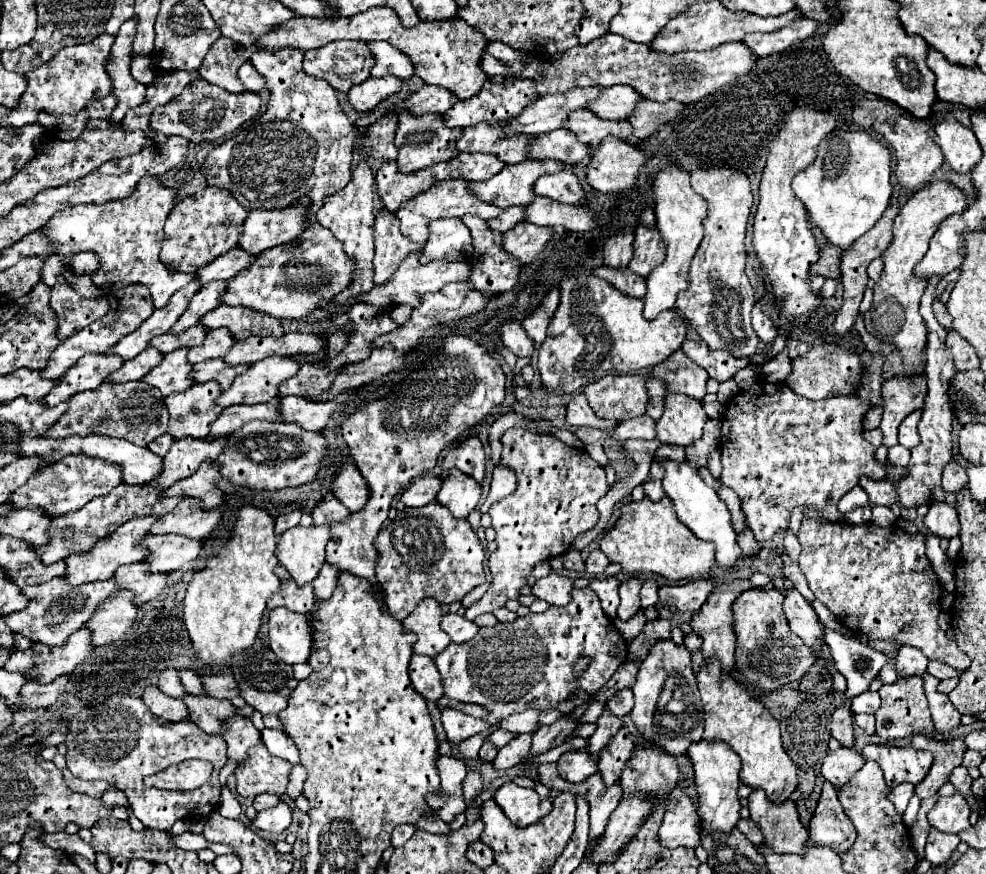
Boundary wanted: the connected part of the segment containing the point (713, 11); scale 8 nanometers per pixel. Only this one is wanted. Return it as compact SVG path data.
M707 1L703 5L691 5L691 9L687 9L687 13L671 19L661 33L651 41L653 49L665 51L665 53L679 53L679 51L707 51L707 49L715 49L723 43L733 43L733 41L743 41L745 35L749 33L773 33L779 31L783 27L787 27L791 21L803 17L801 11L791 9L785 15L777 15L777 17L759 17L759 15L751 15L751 13L737 13L737 11L729 11L721 1Z

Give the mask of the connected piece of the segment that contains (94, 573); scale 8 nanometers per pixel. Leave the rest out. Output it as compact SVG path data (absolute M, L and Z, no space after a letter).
M145 515L145 517L139 517L139 519L133 519L129 523L125 523L127 531L115 531L103 539L99 539L95 543L95 547L87 553L79 553L79 555L69 555L65 559L67 563L67 573L65 573L65 579L71 583L71 585L83 585L83 583L89 583L89 581L103 581L103 579L111 579L113 573L121 567L121 565L129 565L129 563L135 563L135 561L143 561L151 555L151 551L141 543L145 537L149 537L149 529L153 527L153 523L157 521L155 515Z

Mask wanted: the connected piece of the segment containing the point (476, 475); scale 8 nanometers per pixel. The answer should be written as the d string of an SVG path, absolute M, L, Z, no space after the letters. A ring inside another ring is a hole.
M471 435L459 447L447 451L443 465L441 465L443 467L441 477L445 477L451 469L459 469L461 473L473 477L477 483L483 483L485 463L487 463L487 457L485 457L483 445L475 435Z

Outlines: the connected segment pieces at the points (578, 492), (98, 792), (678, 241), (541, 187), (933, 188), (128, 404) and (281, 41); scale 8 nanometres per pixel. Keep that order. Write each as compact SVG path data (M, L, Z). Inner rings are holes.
M513 427L505 431L501 443L501 461L515 471L517 489L491 505L491 527L497 533L497 549L489 555L493 581L487 593L465 611L471 621L477 615L505 607L511 599L519 599L521 587L527 585L527 577L539 561L567 553L573 539L599 521L597 501L609 491L603 467L587 451L565 445L553 433Z
M63 769L63 777L65 777L67 787L71 787L73 791L93 795L93 797L101 797L111 787L107 781L81 781L81 779L73 777L69 769Z
M669 165L657 173L653 181L655 191L655 215L657 215L657 229L663 235L667 255L663 265L659 265L647 277L647 293L643 297L643 317L655 319L659 313L671 309L677 300L677 295L687 289L689 285L689 265L695 257L695 249L703 239L701 221L707 215L707 205L703 205L703 197L699 197L689 185L689 173L681 171L677 165Z
M565 169L563 173L555 173L555 175L547 175L541 177L535 183L535 193L555 199L559 203L583 203L585 201L585 191L579 185L579 179L575 173L571 173L571 169Z
M933 181L931 185L925 185L919 193L913 193L909 201L899 209L895 221L893 221L893 239L889 247L883 251L883 273L877 279L873 293L873 307L863 315L865 329L879 337L881 341L891 341L897 349L897 355L901 357L901 363L911 367L909 375L921 375L917 369L923 365L925 355L925 323L919 315L919 299L927 287L927 277L915 273L915 265L923 259L927 253L927 245L941 225L943 219L947 219L953 213L961 213L967 207L963 193L947 183L947 181Z
M143 381L129 383L101 383L93 391L83 391L69 399L69 409L57 425L53 425L43 437L65 439L71 435L105 435L127 439L139 447L147 447L155 437L167 433L169 413L163 407L163 397L155 387L145 385Z
M375 7L375 9L367 9L363 13L357 13L353 17L335 17L335 19L317 19L317 17L295 17L295 21L287 21L287 25L281 25L279 29L275 29L275 33L271 33L271 37L263 37L263 41L259 41L259 47L263 49L283 49L283 47L297 47L297 49L317 49L329 41L337 41L337 39L361 39L361 41L387 41L393 47L397 47L399 51L403 51L415 65L415 75L419 75L425 83L431 85L439 85L445 87L447 91L451 91L457 99L469 99L473 95L477 95L483 87L483 83L487 81L487 73L481 67L481 57L485 53L487 47L487 37L467 25L463 19L453 17L453 19L443 19L443 21L419 21L415 27L403 27L401 19L397 17L397 13L389 7Z

